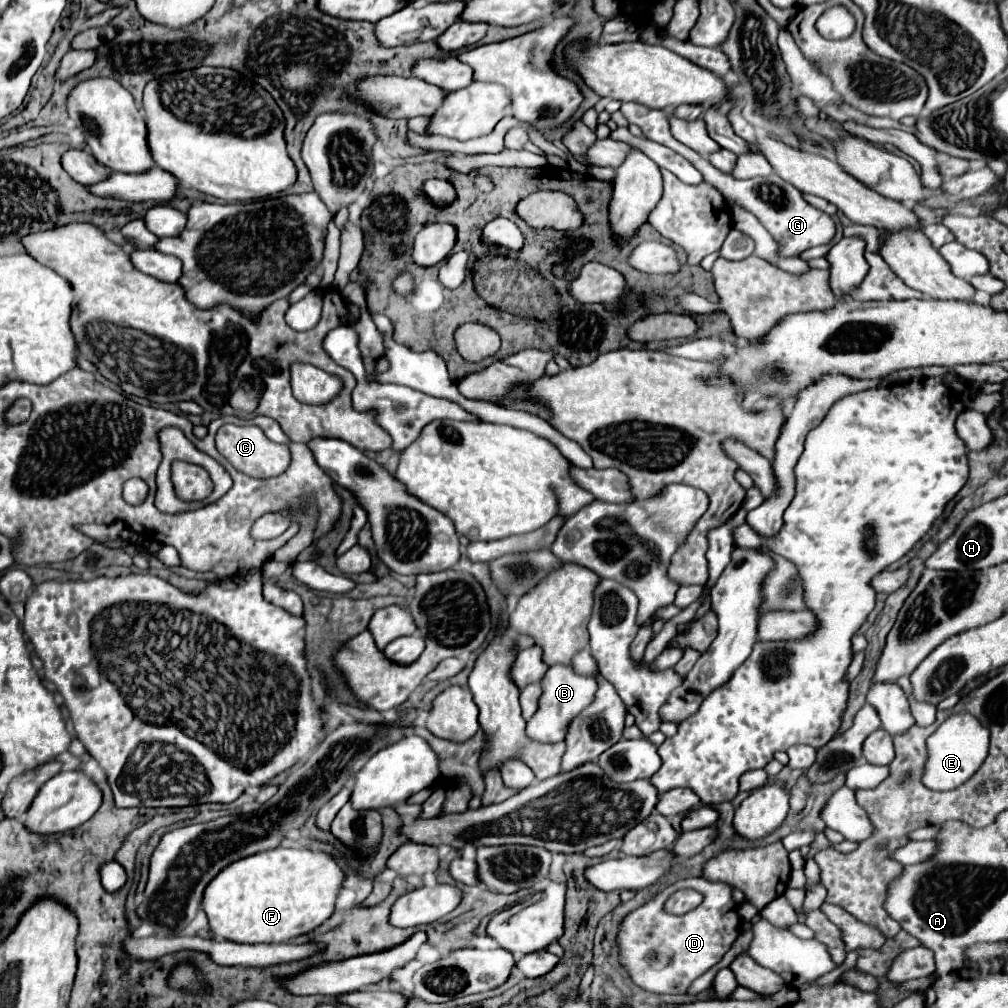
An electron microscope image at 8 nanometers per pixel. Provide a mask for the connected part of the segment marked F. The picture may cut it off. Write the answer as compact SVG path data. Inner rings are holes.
M276 848L234 862L206 888L204 910L214 936L242 944L286 942L318 928L336 910L346 872L334 856L314 850Z

